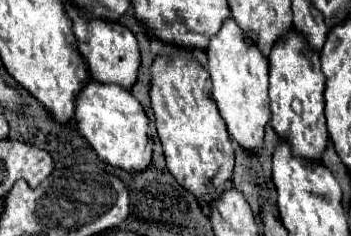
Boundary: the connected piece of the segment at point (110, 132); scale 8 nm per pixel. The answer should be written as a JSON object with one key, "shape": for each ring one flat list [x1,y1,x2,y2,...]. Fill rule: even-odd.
{"shape":[[89,81,75,97,75,125,109,165,125,171,139,171,151,163,153,147,149,141,149,119,141,103,125,87]]}

